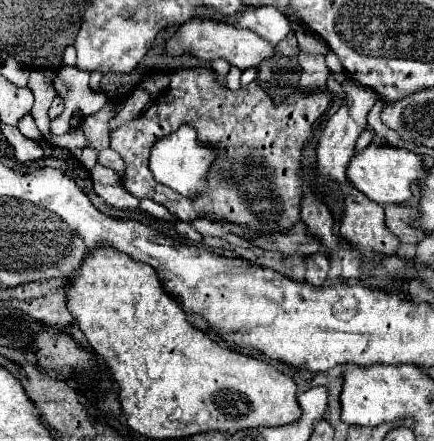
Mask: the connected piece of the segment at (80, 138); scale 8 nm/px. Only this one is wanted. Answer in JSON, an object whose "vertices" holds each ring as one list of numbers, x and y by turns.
{"vertices":[[80,127,72,128,68,133,57,136,49,133,43,136,43,138,50,144,64,147,69,151,74,151,77,148,86,147,86,137]]}

